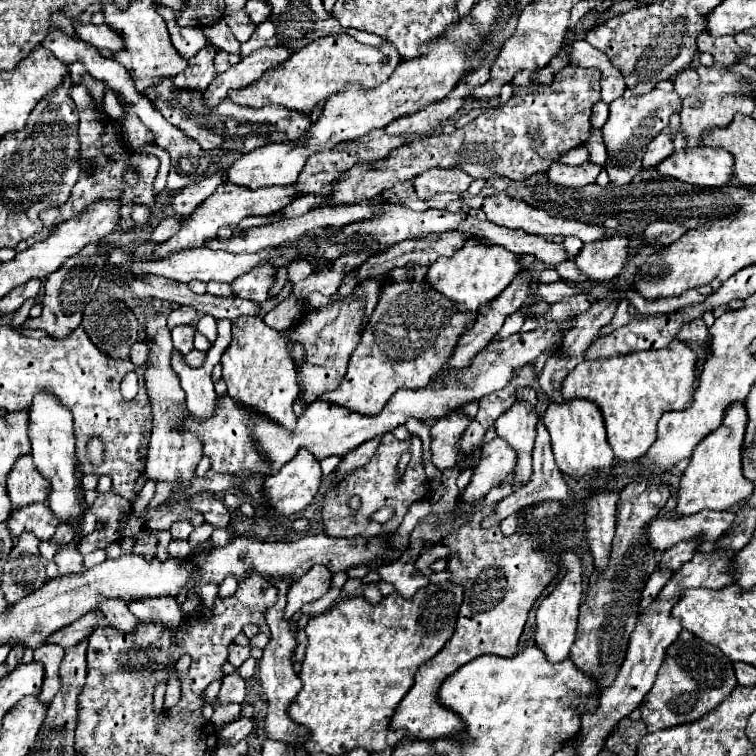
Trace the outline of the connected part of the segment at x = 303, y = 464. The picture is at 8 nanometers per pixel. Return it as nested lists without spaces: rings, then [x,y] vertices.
[[[301,449],[289,463],[281,467],[277,475],[267,475],[263,483],[267,503],[279,515],[293,515],[303,511],[321,485],[319,461],[305,449]]]

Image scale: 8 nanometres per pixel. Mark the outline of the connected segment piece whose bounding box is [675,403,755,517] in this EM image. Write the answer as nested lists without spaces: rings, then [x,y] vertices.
[[[737,403],[737,407],[729,407],[725,413],[725,423],[719,429],[709,433],[693,451],[685,473],[681,475],[679,491],[677,491],[677,507],[675,513],[679,517],[695,515],[699,511],[727,511],[733,505],[741,505],[751,493],[753,483],[745,481],[741,475],[741,443],[745,433],[745,407]]]

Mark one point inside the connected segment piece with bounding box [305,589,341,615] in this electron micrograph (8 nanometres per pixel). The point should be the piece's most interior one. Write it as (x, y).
(324, 603)

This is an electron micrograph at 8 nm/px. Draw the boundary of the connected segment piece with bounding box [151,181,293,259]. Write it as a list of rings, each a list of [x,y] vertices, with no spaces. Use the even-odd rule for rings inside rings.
[[[223,181],[217,191],[205,199],[205,203],[201,203],[191,215],[181,217],[179,221],[179,231],[169,237],[163,243],[157,243],[153,249],[153,259],[163,259],[169,257],[175,251],[181,249],[193,249],[193,247],[205,247],[209,239],[217,237],[217,231],[221,227],[235,227],[241,219],[249,217],[249,215],[269,215],[273,211],[279,211],[283,207],[287,207],[293,199],[289,199],[289,191],[285,191],[285,187],[265,187],[265,189],[257,189],[257,191],[249,191],[247,187],[237,187],[229,181]]]

